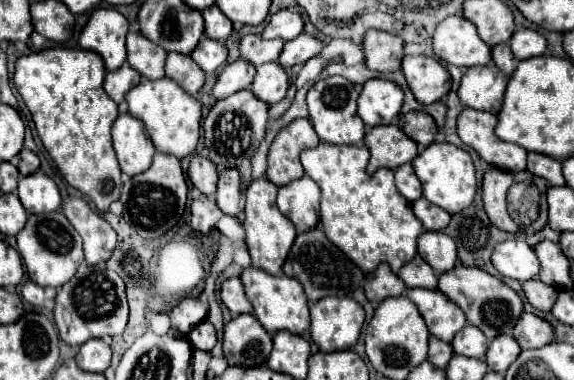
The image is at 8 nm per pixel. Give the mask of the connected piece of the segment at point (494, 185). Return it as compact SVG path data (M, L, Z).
M489 167L483 175L483 207L487 211L487 215L491 217L491 221L509 233L517 233L521 231L519 225L509 217L507 213L507 191L513 183L519 181L531 181L531 173L521 171L521 173L511 173L511 171L503 171L497 167Z

